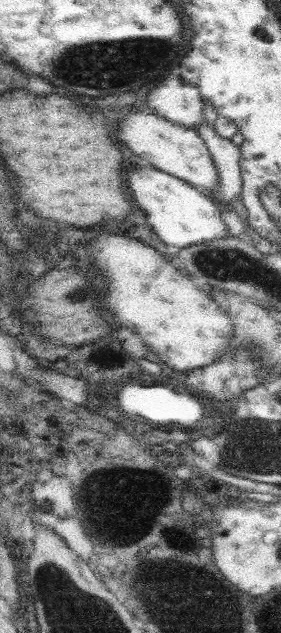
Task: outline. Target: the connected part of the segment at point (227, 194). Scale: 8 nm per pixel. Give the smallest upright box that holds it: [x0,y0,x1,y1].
[196,120,241,208]

